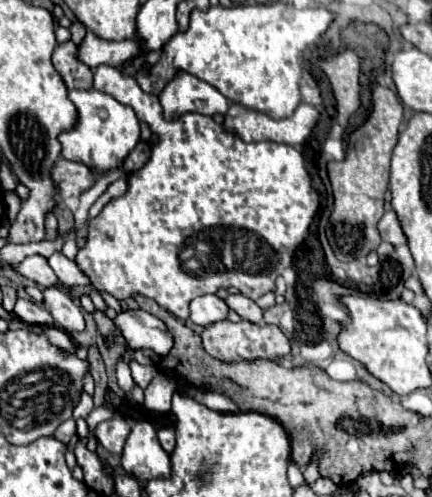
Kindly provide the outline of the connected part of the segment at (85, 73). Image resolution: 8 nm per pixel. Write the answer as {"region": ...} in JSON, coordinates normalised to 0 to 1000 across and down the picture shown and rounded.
{"region":[[[155,82],[123,103],[123,135],[141,151],[155,179],[211,179],[215,147],[201,131],[174,119],[174,87]]]}

